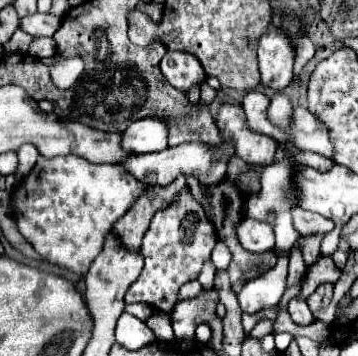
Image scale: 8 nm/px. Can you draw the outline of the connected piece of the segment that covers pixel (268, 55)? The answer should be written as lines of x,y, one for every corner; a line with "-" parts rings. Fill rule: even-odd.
271,26
259,40
259,72
261,86
275,92
281,92
293,80
293,48
279,28

